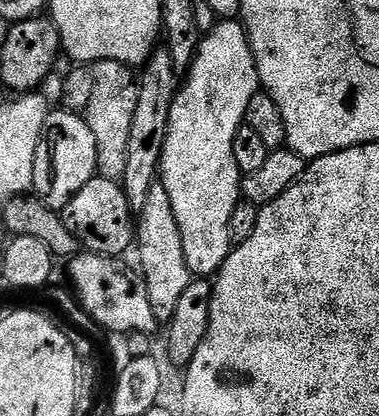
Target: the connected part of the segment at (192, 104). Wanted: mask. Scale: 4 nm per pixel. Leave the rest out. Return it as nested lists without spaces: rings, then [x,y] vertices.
[[[238,20],[215,23],[214,27],[199,39],[198,53],[185,76],[170,107],[160,183],[164,190],[168,190],[172,214],[176,214],[176,226],[180,226],[180,242],[184,242],[184,262],[188,262],[191,277],[210,278],[221,270],[222,264],[232,251],[232,210],[236,210],[240,203],[244,179],[236,166],[236,158],[232,158],[232,142],[245,125],[248,102],[252,102],[252,98],[260,90],[258,67],[254,61],[250,40],[246,37],[245,27]]]

